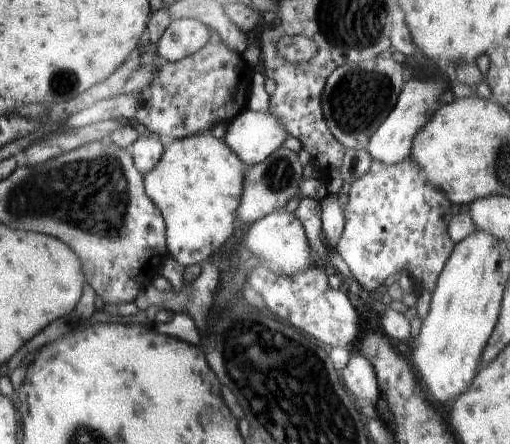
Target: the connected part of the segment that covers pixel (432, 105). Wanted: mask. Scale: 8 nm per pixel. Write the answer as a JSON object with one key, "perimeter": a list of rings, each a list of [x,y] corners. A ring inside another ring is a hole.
{"perimeter":[[[426,78],[426,80],[408,80],[390,112],[390,115],[376,128],[376,131],[368,140],[367,152],[374,162],[384,162],[388,166],[398,164],[406,160],[411,154],[414,136],[426,126],[426,122],[432,118],[432,114],[440,108],[440,96],[446,90],[448,82],[444,78]]]}

